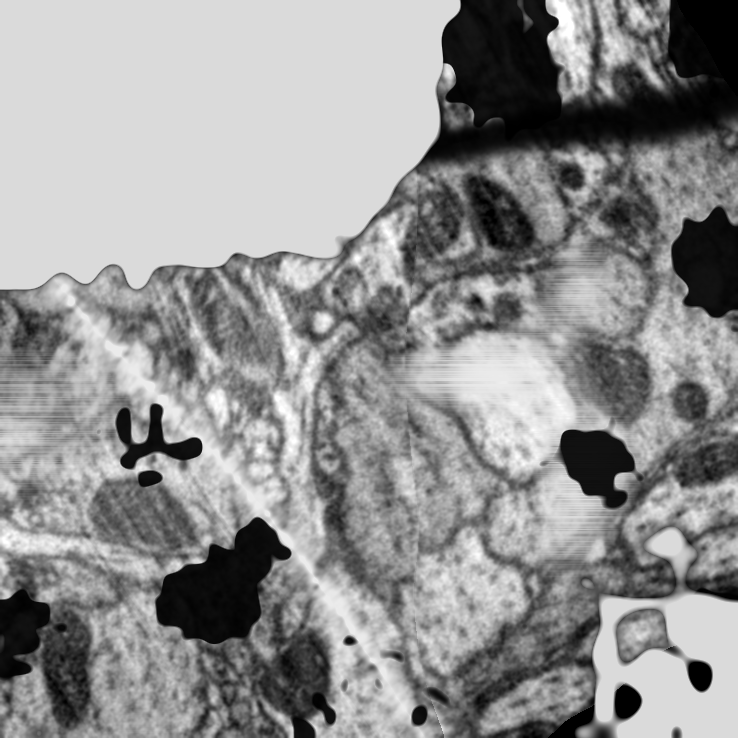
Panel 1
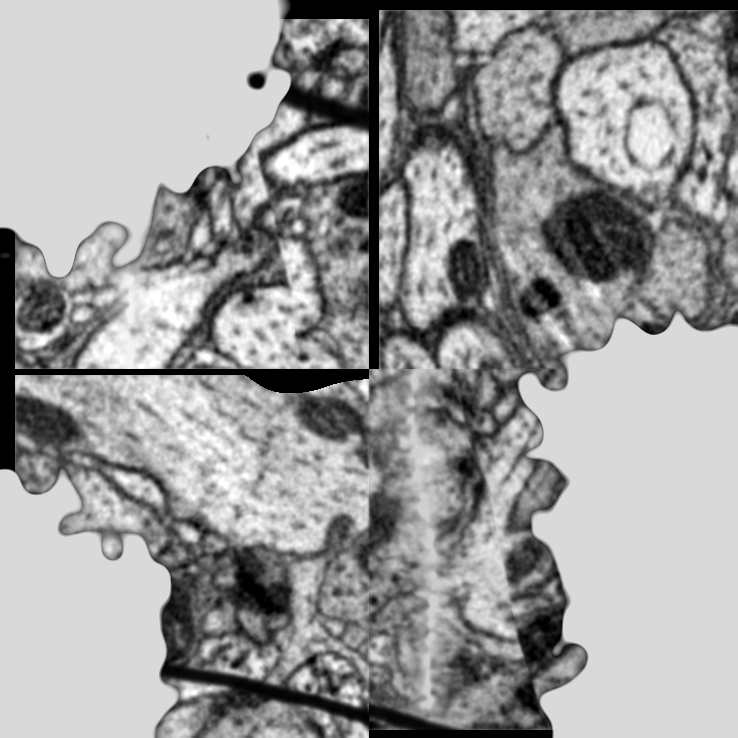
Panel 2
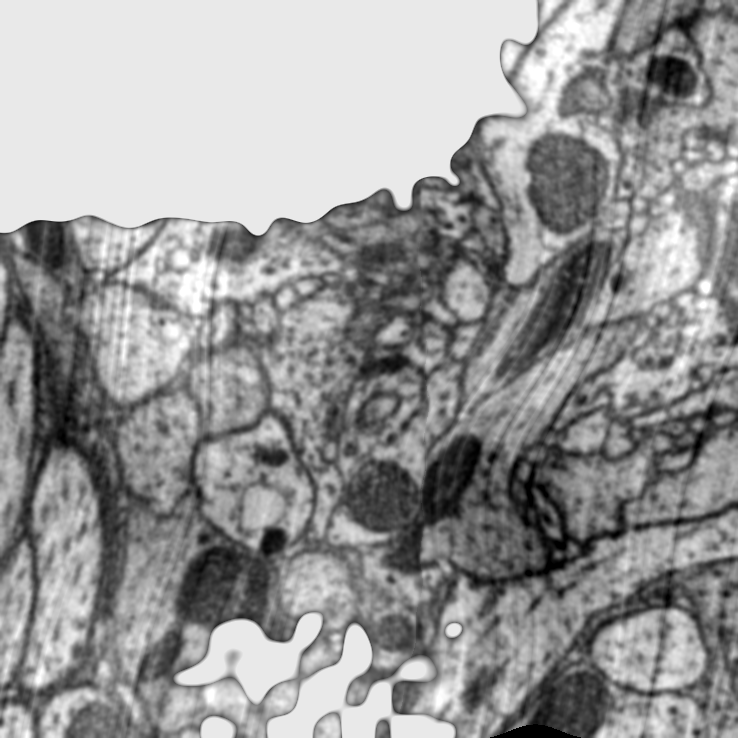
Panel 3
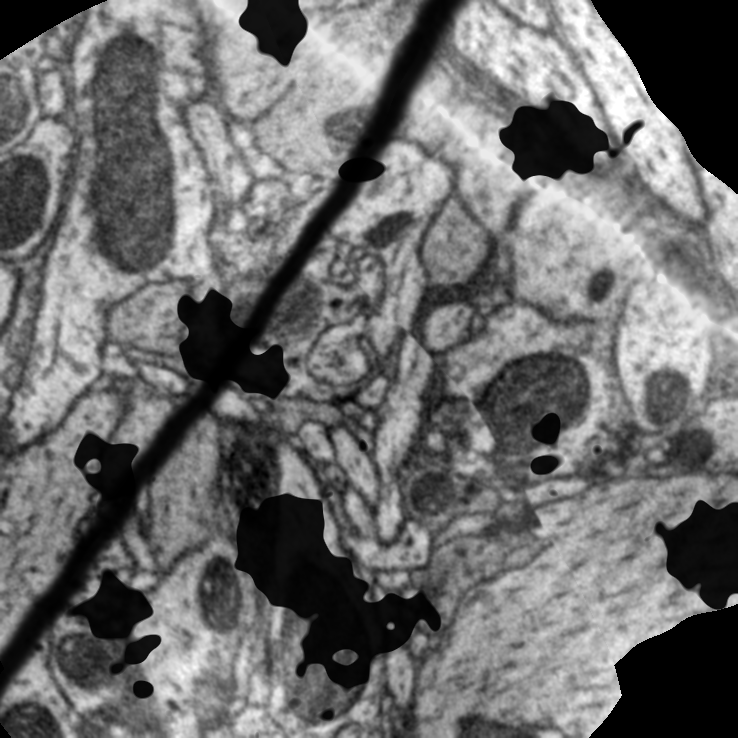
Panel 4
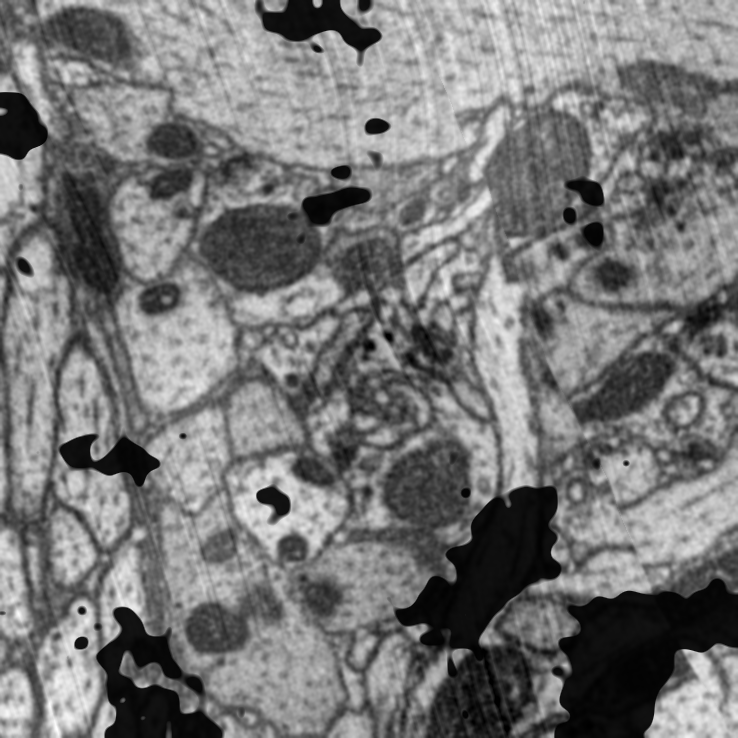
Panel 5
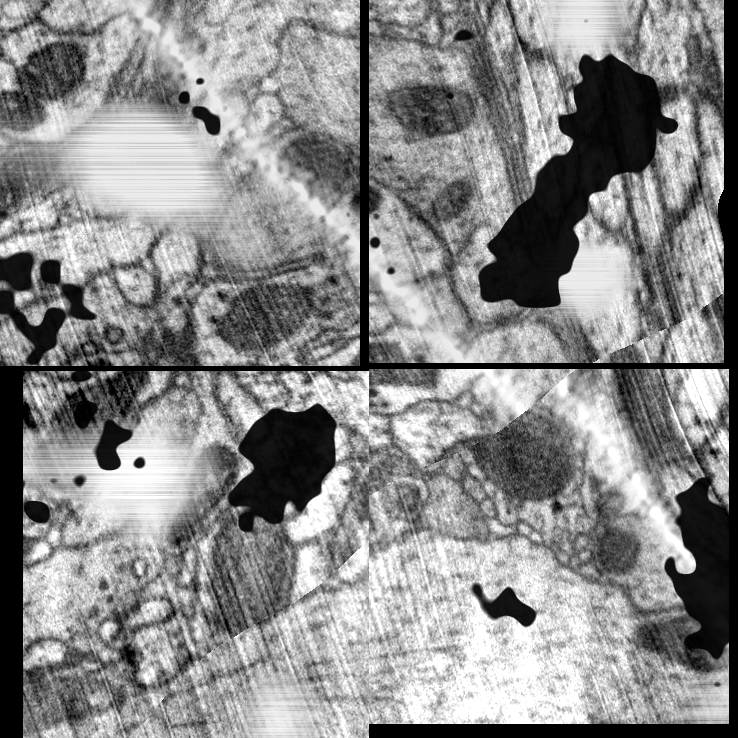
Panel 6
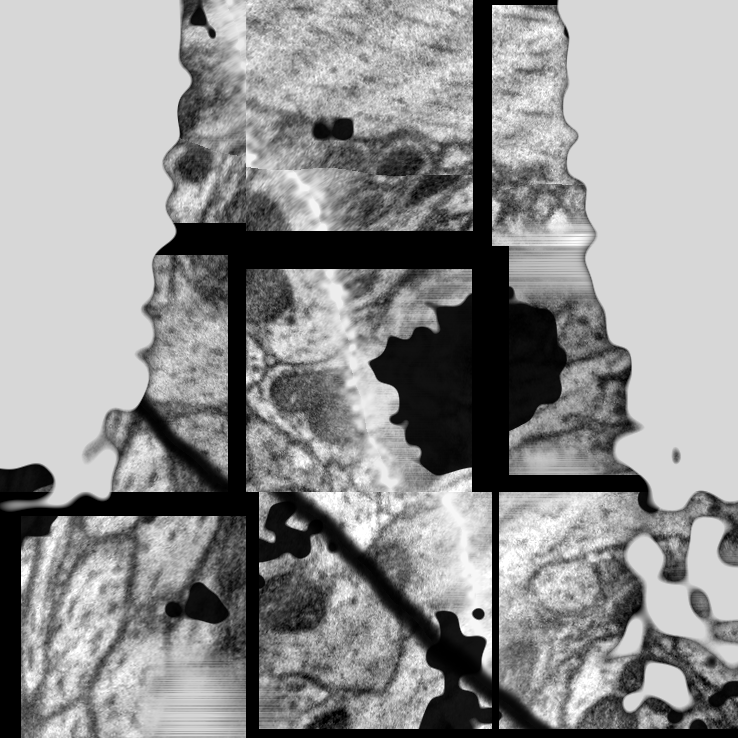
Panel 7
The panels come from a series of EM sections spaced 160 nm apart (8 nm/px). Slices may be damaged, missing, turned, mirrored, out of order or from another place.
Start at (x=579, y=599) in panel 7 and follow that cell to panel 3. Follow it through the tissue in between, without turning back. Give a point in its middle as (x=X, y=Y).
(x=460, y=506)

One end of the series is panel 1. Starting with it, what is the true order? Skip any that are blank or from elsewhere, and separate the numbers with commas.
1, 2, 3, 4, 5, 6, 7

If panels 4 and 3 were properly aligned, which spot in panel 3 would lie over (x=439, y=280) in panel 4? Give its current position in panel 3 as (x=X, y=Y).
(x=263, y=379)

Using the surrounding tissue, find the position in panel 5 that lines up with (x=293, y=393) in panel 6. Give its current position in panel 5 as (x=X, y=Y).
(x=458, y=376)

